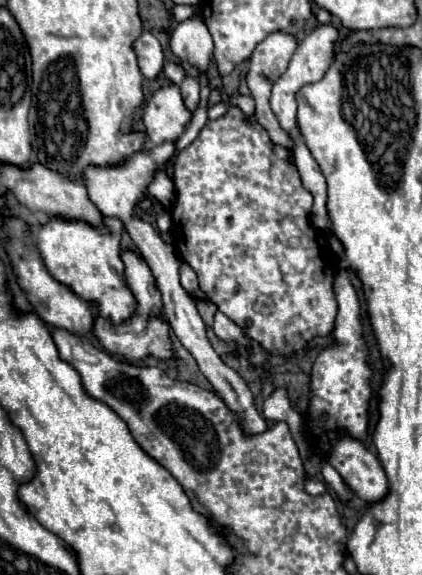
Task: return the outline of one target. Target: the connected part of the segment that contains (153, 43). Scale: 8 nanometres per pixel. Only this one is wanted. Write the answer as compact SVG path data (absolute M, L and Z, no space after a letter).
M145 30L133 42L133 50L137 54L137 62L139 62L141 74L145 78L149 78L149 80L155 80L155 76L159 74L159 68L163 68L163 62L165 62L161 42L151 32Z

